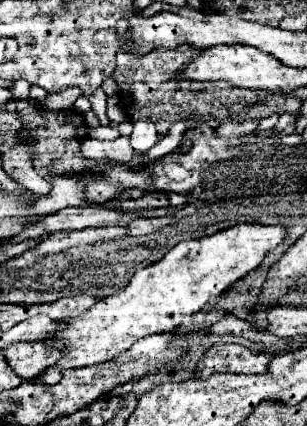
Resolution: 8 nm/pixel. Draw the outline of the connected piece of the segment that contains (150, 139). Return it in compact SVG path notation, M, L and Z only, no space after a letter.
M137 120L133 124L133 134L131 134L131 146L137 154L145 154L149 148L155 146L157 142L157 130L151 120Z

